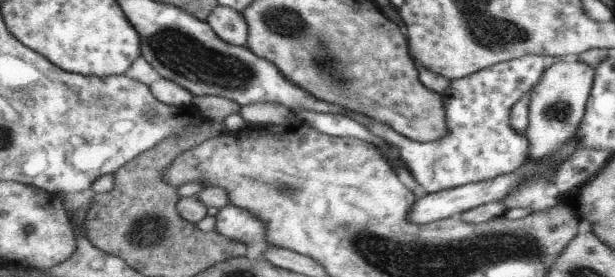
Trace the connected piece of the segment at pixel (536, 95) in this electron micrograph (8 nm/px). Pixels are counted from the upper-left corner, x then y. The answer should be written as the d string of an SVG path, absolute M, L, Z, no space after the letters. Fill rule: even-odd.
M561 60L544 70L539 82L533 86L528 96L531 114L524 136L528 140L528 154L531 159L541 161L553 155L568 139L573 138L577 129L580 130L585 107L592 92L594 68L580 60L574 62Z

